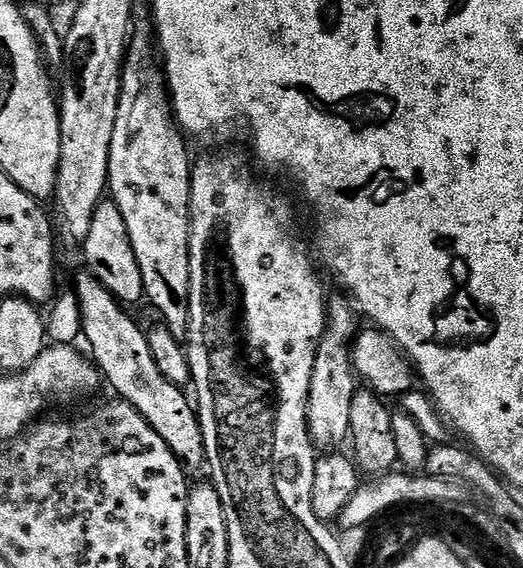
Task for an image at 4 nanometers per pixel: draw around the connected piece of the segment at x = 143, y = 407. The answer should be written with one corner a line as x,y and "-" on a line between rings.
81,270
77,276
75,286
77,301
81,307
81,330
84,343
93,347
92,359
95,361
100,375
114,388
116,395
126,400
167,442
171,454
180,462
186,473
193,474
200,468
206,467
205,443
201,433
201,421
197,415
196,407
185,397
186,393
177,388
155,366
155,358
151,354
149,337
128,316
117,299
107,291
103,282
99,282
88,270

